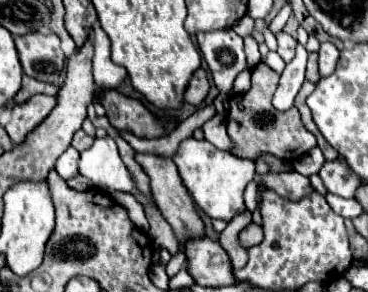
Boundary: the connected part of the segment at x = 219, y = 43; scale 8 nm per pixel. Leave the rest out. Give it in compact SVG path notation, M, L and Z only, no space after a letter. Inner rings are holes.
M216 31L216 33L200 33L198 47L208 63L214 85L222 97L232 91L232 83L236 75L246 69L246 55L242 37L234 31Z

